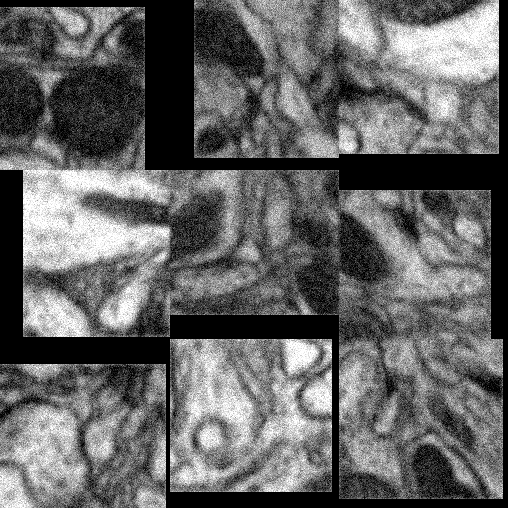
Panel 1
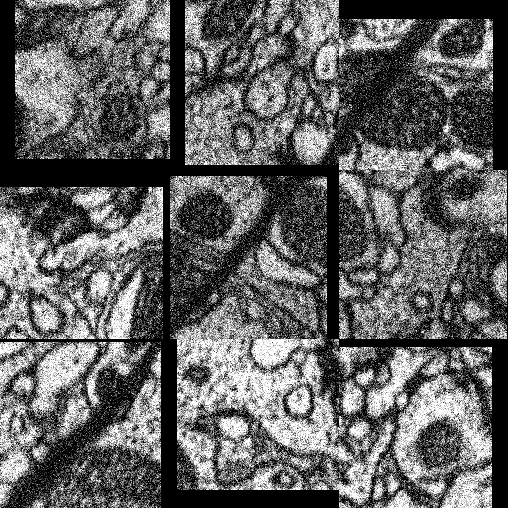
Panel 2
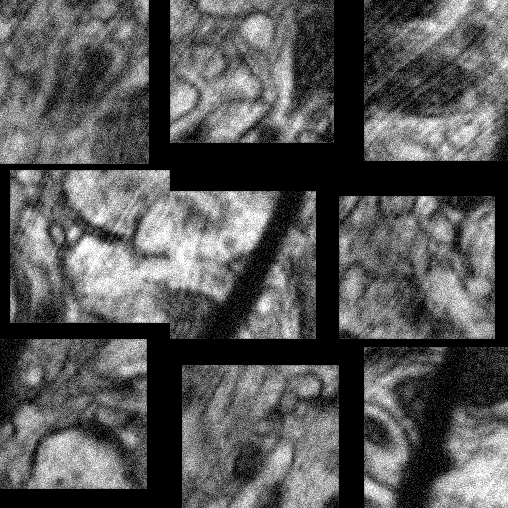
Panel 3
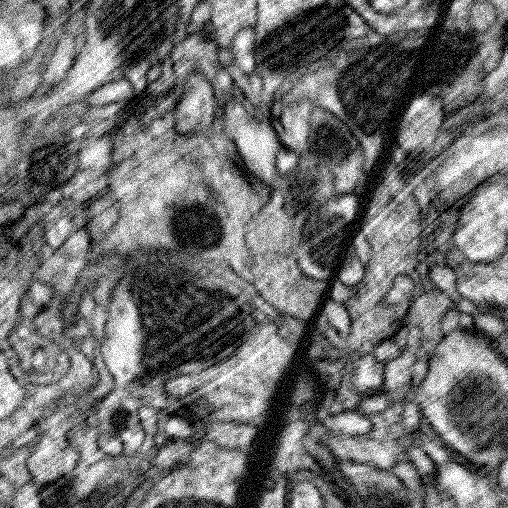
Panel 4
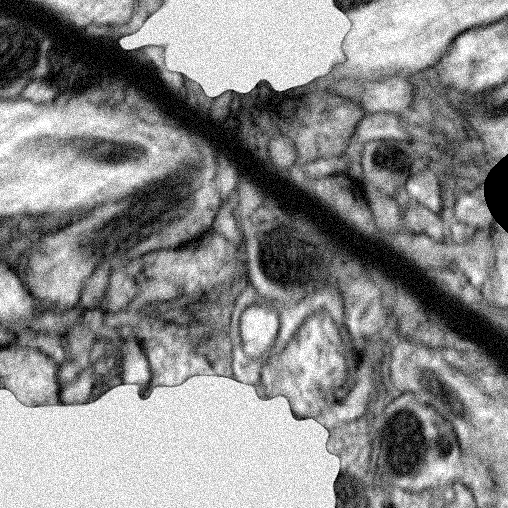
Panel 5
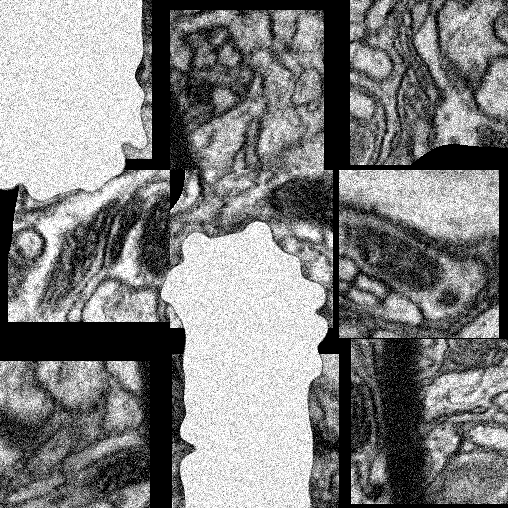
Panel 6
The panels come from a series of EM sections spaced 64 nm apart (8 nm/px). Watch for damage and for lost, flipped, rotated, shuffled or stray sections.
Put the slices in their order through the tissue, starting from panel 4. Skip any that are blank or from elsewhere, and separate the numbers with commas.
4, 2, 3, 1, 5, 6

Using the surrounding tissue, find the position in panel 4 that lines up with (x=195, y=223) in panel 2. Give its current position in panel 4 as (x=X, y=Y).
(x=185, y=235)

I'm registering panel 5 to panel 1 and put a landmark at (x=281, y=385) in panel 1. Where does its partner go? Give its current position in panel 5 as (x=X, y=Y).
(x=241, y=367)

